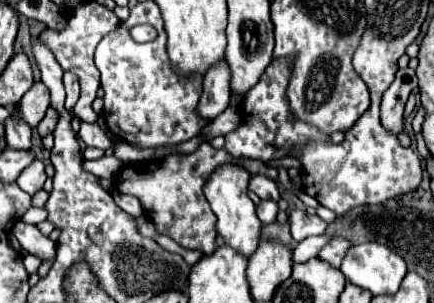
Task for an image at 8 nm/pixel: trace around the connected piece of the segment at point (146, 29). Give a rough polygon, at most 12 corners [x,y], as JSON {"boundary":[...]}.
{"boundary":[[147,24],[130,30],[132,38],[139,43],[154,40],[156,30]]}

